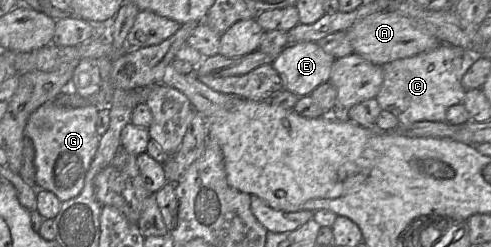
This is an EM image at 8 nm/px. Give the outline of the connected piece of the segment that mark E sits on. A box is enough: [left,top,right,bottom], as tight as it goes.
[271,42,335,97]

